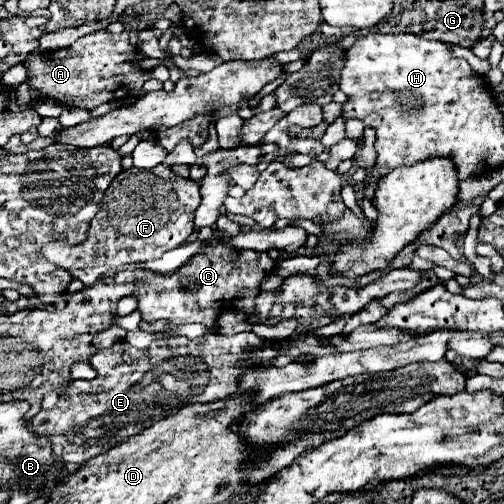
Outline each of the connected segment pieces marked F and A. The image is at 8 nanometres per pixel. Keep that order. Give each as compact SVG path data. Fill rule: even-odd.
M149 171L129 173L121 183L117 183L115 187L109 187L109 191L105 193L105 199L101 203L101 211L95 215L95 219L89 227L89 239L85 243L81 243L77 247L69 247L69 243L47 243L43 247L43 255L51 263L65 267L81 283L93 285L95 281L99 281L107 275L123 271L129 265L153 261L153 259L161 257L165 251L175 249L181 243L185 243L185 239L195 231L193 219L195 219L195 209L199 207L199 201L201 201L199 185L191 179L175 177L175 187L173 187L173 183L169 179L157 177Z
M97 31L81 37L67 49L29 55L27 71L29 75L33 75L33 79L27 79L27 83L31 85L33 93L39 99L49 97L67 107L93 109L99 103L115 101L115 95L129 95L129 97L145 95L143 83L149 79L149 69L137 63L137 59L143 57L145 55L129 43L127 31L119 35Z

